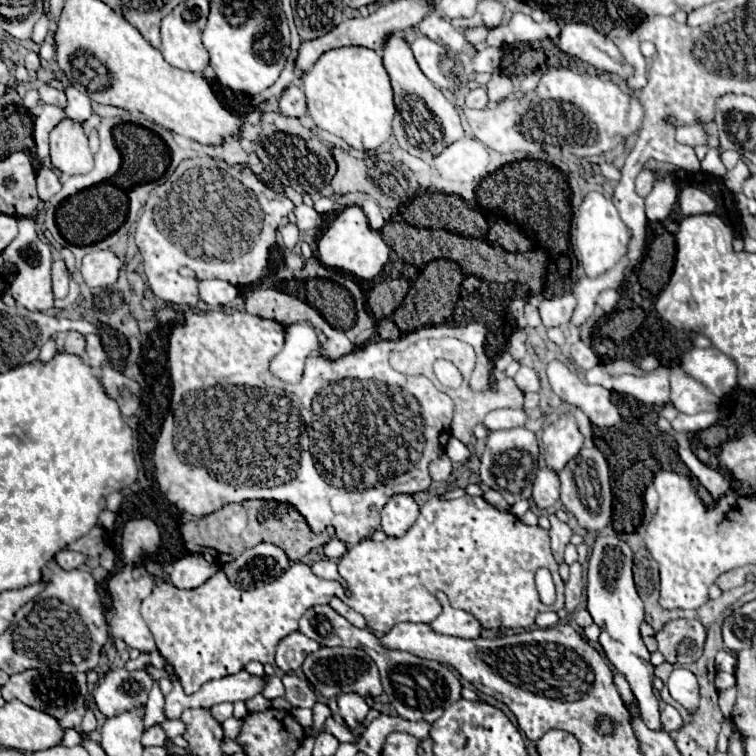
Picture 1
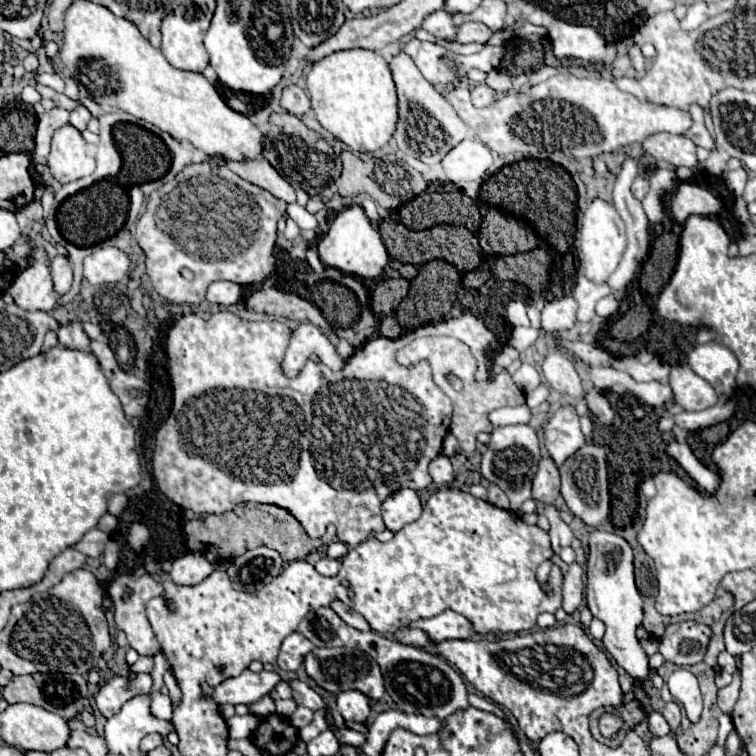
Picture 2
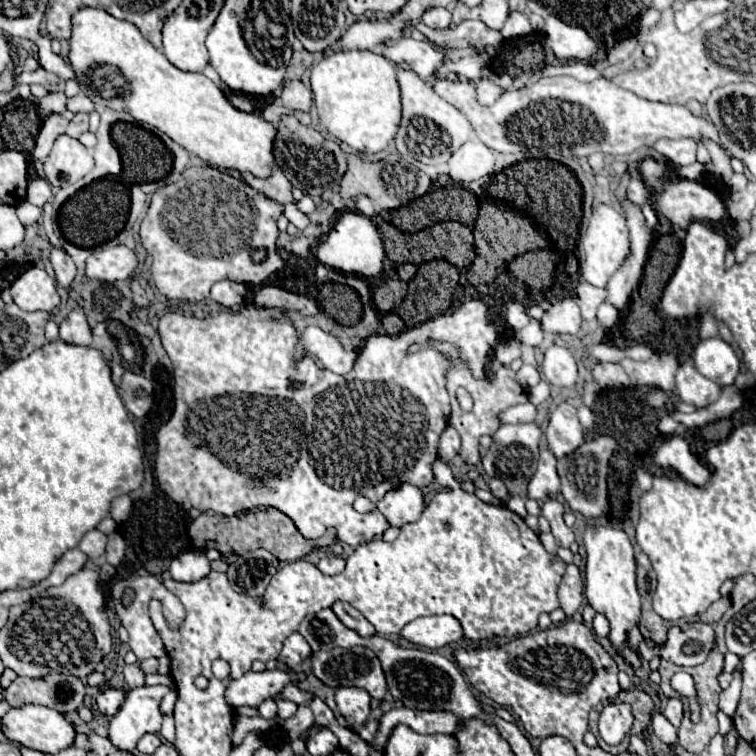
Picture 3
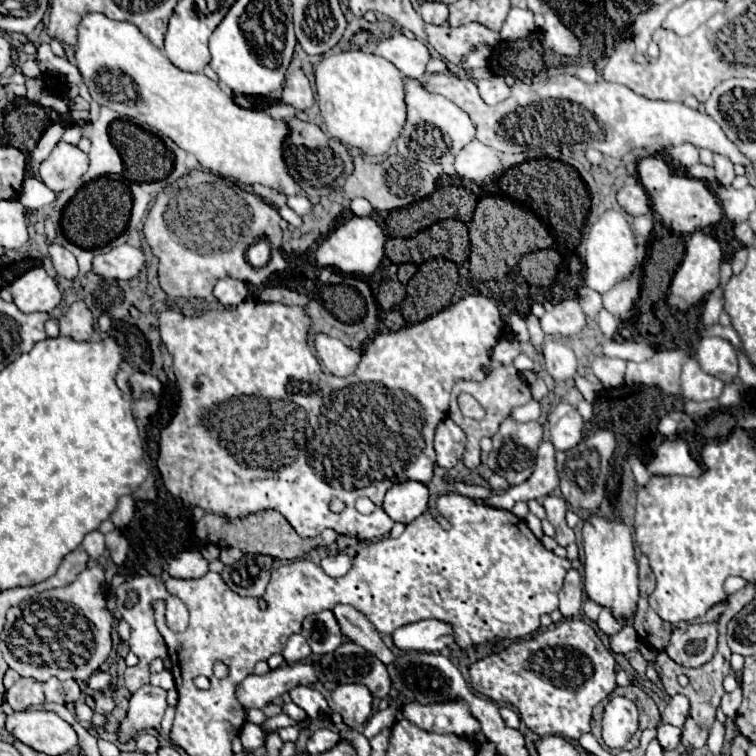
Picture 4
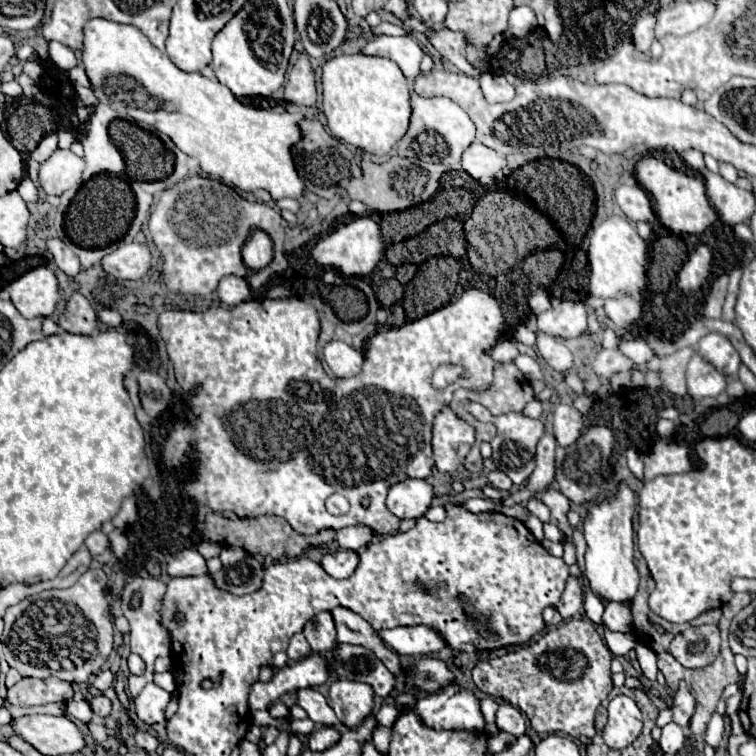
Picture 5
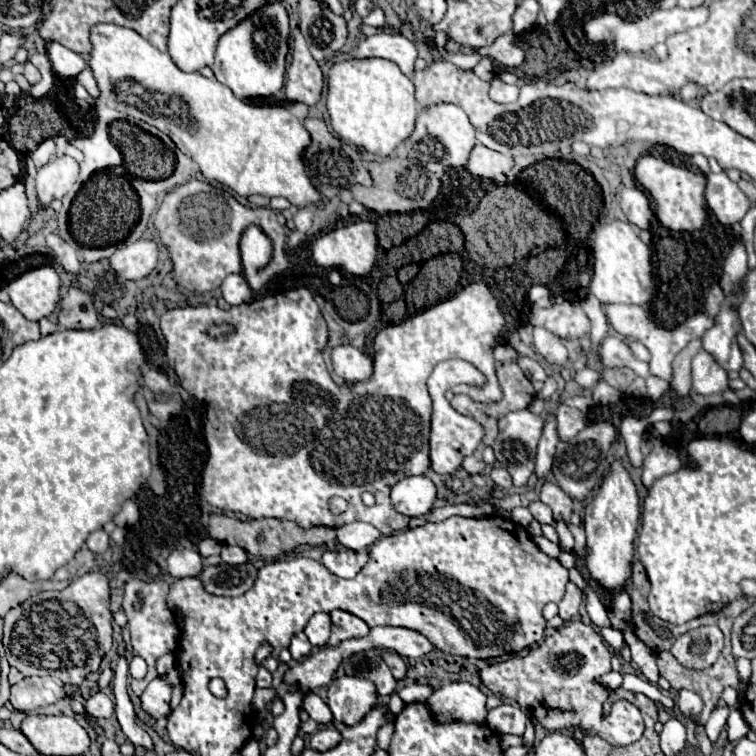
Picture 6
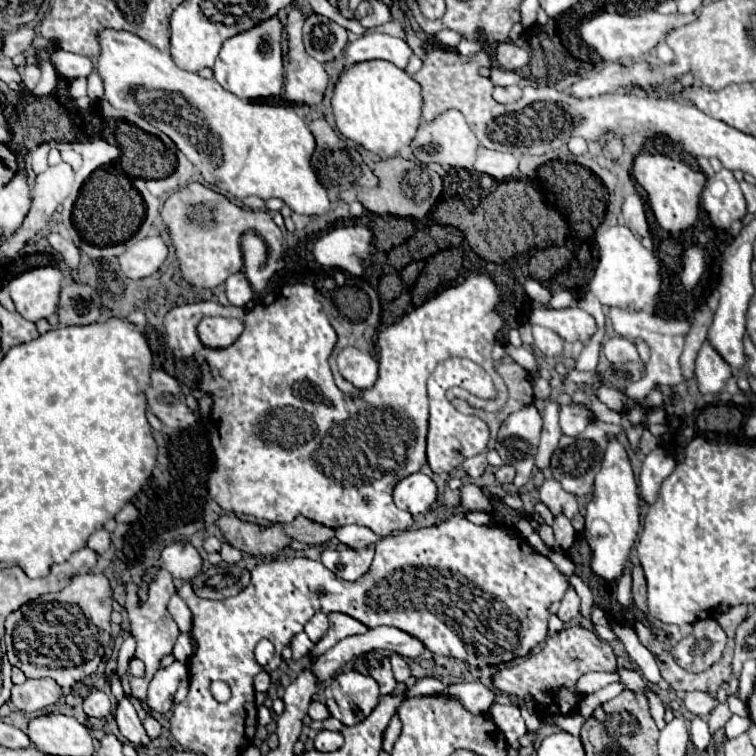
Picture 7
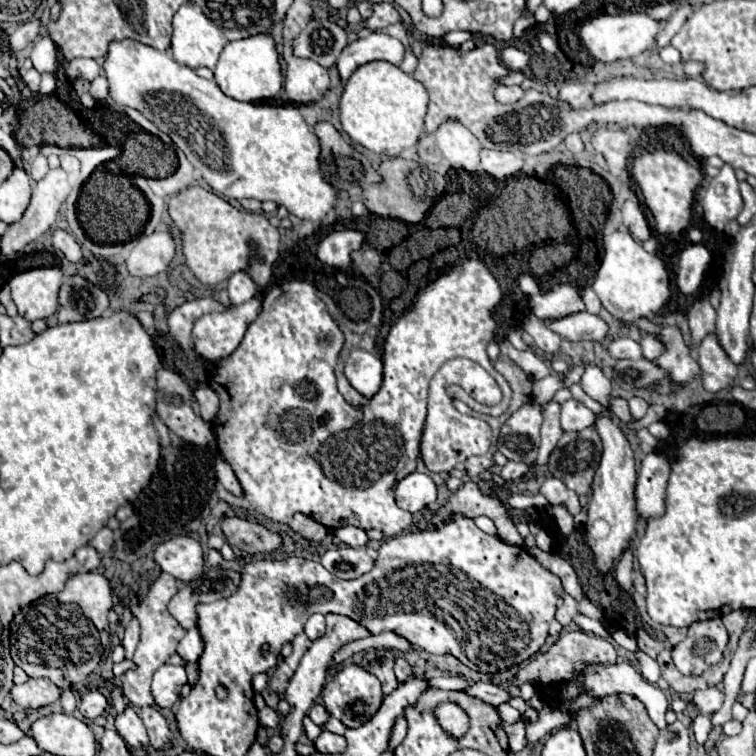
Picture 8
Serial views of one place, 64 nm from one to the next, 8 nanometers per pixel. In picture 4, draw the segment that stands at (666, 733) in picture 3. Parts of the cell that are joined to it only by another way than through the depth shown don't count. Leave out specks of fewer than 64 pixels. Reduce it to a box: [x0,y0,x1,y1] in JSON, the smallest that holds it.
[658,724,682,750]

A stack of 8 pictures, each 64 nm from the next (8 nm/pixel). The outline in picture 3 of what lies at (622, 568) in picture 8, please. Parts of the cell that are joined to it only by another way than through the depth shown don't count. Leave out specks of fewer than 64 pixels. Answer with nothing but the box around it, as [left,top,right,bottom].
[592,614,610,636]

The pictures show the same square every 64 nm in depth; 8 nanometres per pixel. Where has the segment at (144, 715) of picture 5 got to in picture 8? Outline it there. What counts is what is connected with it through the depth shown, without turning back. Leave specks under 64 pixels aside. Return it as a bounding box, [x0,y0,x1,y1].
[152,664,186,708]

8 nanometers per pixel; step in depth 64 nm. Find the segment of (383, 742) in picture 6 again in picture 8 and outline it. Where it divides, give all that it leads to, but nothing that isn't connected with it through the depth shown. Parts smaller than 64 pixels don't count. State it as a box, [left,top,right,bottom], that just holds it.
[388,718,408,752]

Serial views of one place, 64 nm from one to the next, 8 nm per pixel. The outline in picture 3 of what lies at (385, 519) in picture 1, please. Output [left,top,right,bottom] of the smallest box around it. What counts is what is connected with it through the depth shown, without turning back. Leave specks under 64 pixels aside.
[354,484,424,526]

